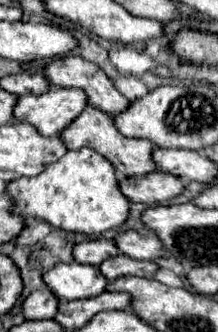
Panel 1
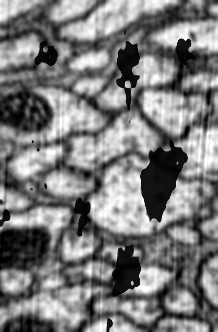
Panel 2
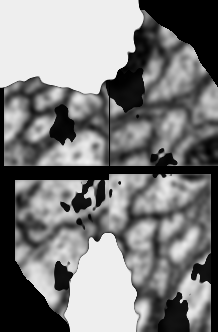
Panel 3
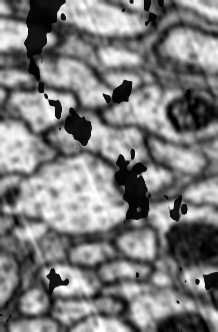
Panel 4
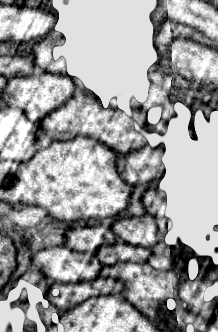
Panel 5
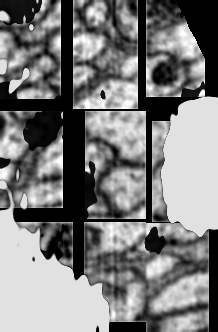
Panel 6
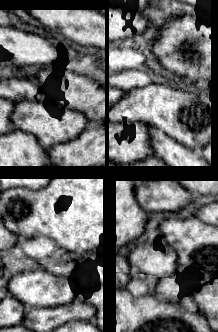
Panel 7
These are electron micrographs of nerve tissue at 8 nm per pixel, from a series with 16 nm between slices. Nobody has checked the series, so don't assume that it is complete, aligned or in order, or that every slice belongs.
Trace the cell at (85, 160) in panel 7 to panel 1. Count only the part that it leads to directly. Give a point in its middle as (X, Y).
(96, 130)

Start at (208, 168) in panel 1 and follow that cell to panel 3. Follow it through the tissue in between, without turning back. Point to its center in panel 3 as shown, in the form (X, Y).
(171, 126)

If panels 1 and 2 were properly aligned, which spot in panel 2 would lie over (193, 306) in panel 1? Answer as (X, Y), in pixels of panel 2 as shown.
(25, 309)

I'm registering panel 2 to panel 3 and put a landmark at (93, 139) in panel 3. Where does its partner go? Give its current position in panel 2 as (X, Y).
(97, 210)

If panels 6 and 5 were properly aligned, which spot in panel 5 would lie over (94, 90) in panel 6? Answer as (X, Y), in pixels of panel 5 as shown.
(77, 216)

